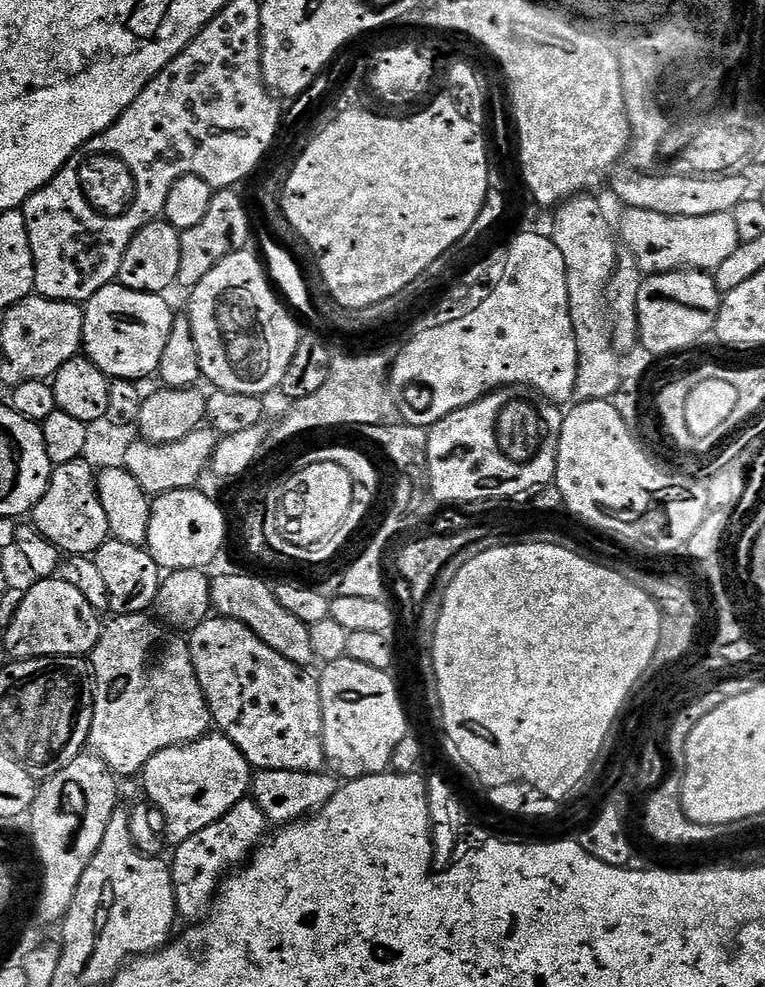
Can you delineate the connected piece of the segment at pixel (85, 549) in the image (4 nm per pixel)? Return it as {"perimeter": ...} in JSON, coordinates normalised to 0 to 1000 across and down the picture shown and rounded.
{"perimeter":[[[108,464],[72,471],[60,501],[48,509],[39,520],[41,530],[47,532],[48,539],[55,540],[65,550],[78,555],[80,560],[88,561],[90,564],[119,564],[144,545],[139,517],[133,517],[133,509],[128,505],[128,496],[125,495],[127,481],[127,475],[116,471]]]}

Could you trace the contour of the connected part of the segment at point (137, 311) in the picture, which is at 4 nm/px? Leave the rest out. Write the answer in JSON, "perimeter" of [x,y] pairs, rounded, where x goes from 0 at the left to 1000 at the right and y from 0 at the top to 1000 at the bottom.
{"perimeter":[[[156,286],[128,294],[108,309],[108,360],[146,385],[183,387],[197,377],[208,378],[212,355],[217,355],[217,342],[222,342],[227,323],[227,315],[214,303],[201,296],[170,294]]]}

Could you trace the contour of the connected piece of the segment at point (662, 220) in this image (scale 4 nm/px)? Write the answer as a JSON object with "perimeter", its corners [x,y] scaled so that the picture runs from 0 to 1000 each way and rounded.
{"perimeter":[[[822,211],[816,217],[817,219],[810,223],[810,231],[808,227],[809,242],[814,250],[816,247],[821,250],[817,251],[820,258],[831,263],[838,277],[847,280],[859,280],[867,276],[884,276],[889,272],[911,272],[915,276],[929,277],[939,270],[944,270],[944,265],[949,265],[949,261],[954,261],[954,257],[959,257],[959,253],[967,248],[965,232],[959,229],[959,221],[954,215],[923,217],[918,221],[875,219],[872,223],[865,217],[844,212]]]}

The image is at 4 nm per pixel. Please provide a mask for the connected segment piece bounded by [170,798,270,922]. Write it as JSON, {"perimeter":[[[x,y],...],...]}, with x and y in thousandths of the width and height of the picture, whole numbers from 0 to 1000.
{"perimeter":[[[328,809],[312,811],[285,833],[259,841],[248,849],[229,856],[230,864],[222,867],[230,923],[241,934],[261,934],[276,925],[290,893],[299,886],[324,874],[327,868],[346,850],[345,842],[353,839],[349,828]]]}

